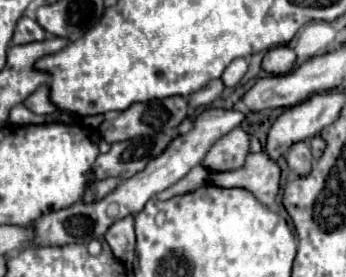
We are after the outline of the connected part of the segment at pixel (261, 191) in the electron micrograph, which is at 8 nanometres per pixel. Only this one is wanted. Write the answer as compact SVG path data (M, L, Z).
M264 151L250 153L246 163L234 171L212 171L210 181L220 187L244 187L264 205L272 205L280 191L280 167Z

